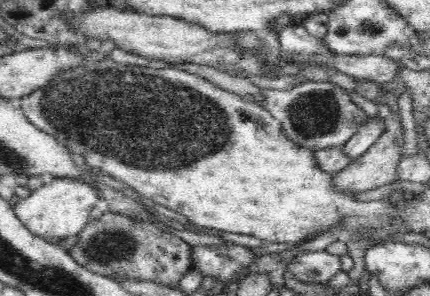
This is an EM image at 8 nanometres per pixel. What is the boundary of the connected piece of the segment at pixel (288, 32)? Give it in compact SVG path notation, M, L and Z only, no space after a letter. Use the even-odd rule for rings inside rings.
M290 23L285 26L278 35L280 49L282 51L289 51L292 53L300 53L303 55L317 55L322 53L323 55L332 55L327 44L322 39L313 37L304 25L295 25Z

